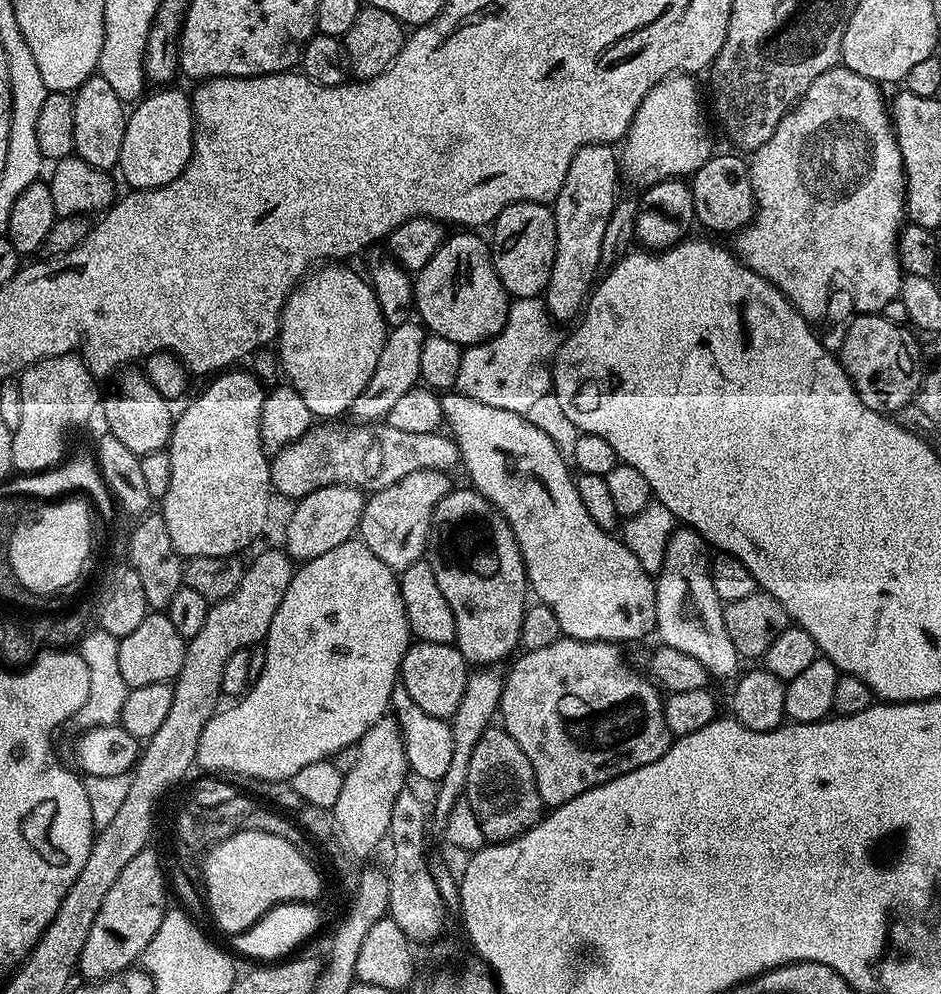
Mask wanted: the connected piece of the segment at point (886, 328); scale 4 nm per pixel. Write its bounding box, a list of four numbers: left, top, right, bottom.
[839,312,922,414]

